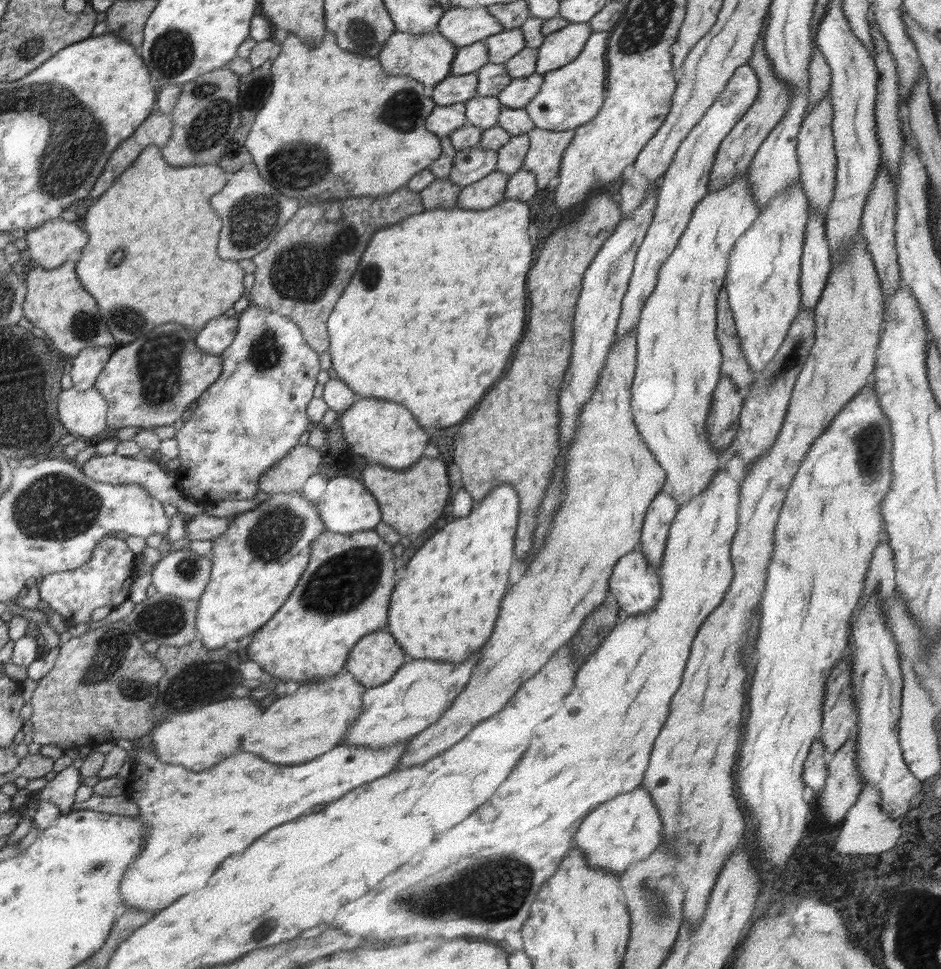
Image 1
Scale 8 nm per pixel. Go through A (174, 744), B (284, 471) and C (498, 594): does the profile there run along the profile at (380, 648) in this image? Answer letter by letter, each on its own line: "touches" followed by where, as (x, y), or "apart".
A: touches (357, 679)
B: apart
C: touches (395, 639)

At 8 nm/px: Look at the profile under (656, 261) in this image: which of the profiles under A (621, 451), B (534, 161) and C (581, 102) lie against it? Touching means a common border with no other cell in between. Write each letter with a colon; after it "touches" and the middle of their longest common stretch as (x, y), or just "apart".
A: touches (626, 332)
B: apart
C: apart

